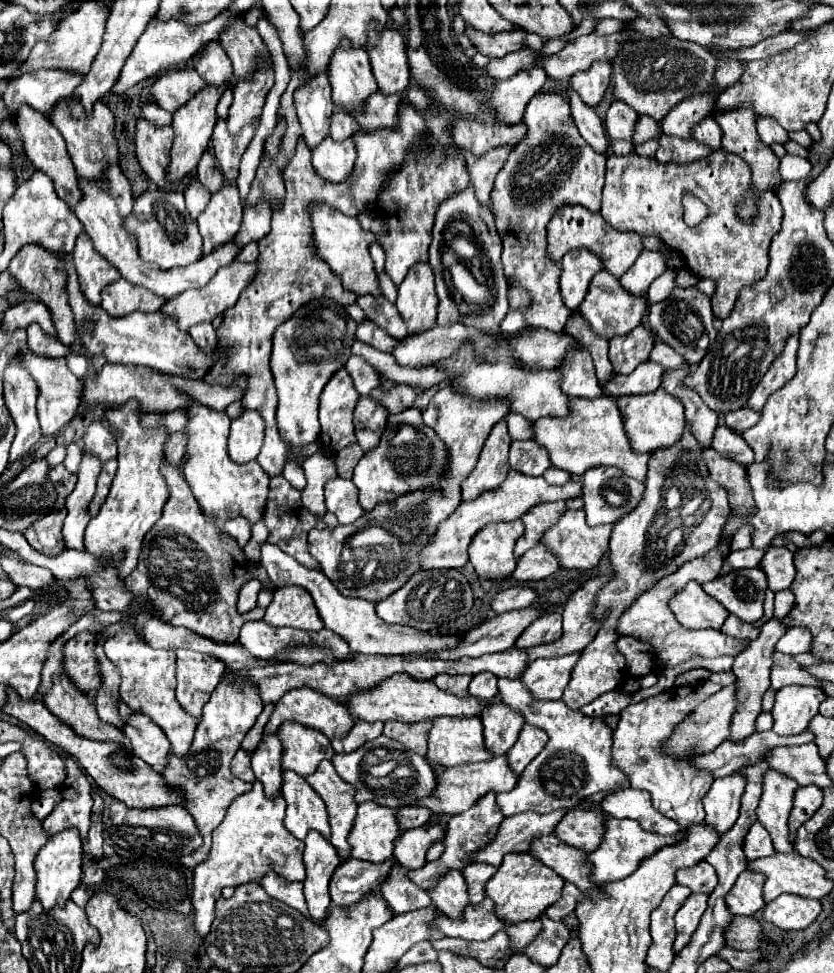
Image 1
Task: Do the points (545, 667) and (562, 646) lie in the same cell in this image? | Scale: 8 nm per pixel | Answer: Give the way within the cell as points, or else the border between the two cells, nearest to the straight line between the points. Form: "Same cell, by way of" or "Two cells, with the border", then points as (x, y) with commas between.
Two cells, with the border (527, 665), (530, 665), (532, 662), (534, 662), (534, 660), (540, 658), (555, 658), (567, 656), (568, 654), (579, 653)

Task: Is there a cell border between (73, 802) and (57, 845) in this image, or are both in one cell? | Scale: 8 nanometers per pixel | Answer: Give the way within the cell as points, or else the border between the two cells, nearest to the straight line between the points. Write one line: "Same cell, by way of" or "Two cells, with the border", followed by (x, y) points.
Two cells, with the border (49, 836), (53, 836), (58, 832), (62, 832), (62, 830), (67, 830), (68, 828), (74, 827), (79, 830), (79, 833), (81, 834), (84, 844)

